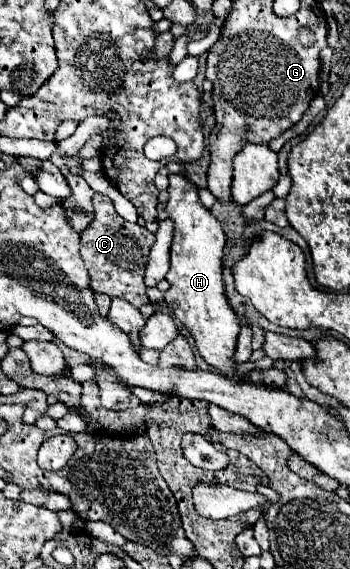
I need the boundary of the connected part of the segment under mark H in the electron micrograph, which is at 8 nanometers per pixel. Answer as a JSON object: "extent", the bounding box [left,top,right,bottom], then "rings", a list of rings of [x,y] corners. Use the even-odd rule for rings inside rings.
{"extent":[165,175,247,381],"rings":[[[169,175],[169,201],[167,201],[165,209],[175,223],[173,245],[171,245],[171,269],[165,277],[171,287],[165,293],[165,303],[173,311],[173,317],[177,321],[181,321],[185,325],[185,329],[191,333],[191,337],[195,339],[195,347],[197,347],[199,355],[213,369],[217,369],[219,373],[223,373],[231,381],[247,381],[245,375],[237,373],[235,361],[231,361],[231,357],[235,355],[235,347],[237,347],[237,335],[241,329],[241,319],[235,315],[235,311],[231,309],[231,305],[227,303],[227,297],[225,297],[225,285],[223,285],[225,235],[223,235],[223,229],[221,229],[219,221],[211,215],[211,211],[199,203],[197,187],[181,175]]]}

